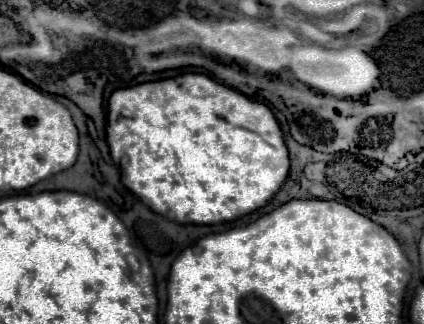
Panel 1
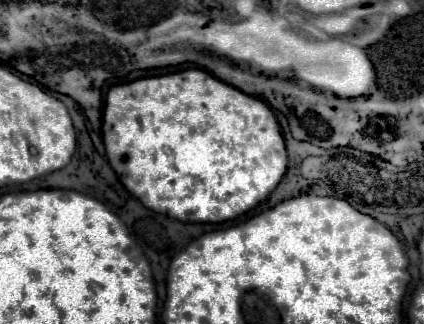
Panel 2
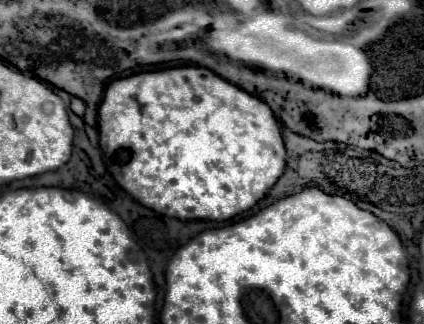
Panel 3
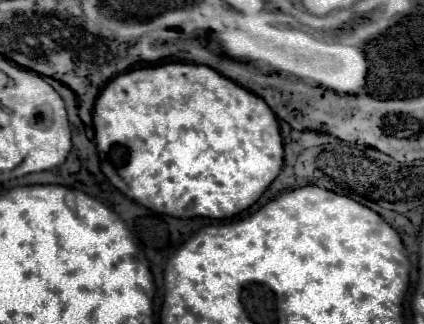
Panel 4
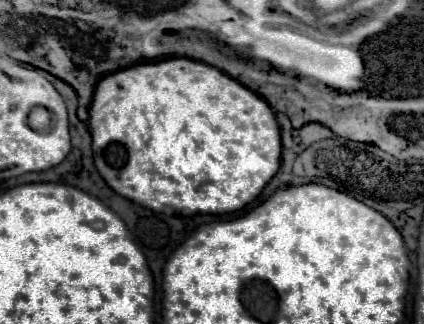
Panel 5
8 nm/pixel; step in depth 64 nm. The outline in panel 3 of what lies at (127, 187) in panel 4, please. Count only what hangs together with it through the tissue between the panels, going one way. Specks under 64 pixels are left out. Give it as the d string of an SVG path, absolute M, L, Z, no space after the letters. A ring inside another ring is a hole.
M176 66L176 68L166 68L166 70L140 72L140 74L132 74L132 76L114 80L106 88L102 104L98 108L98 130L100 130L102 158L104 158L108 172L116 180L116 184L120 188L124 188L132 198L136 198L146 208L150 208L158 214L164 214L164 216L178 218L178 220L216 220L216 222L230 220L230 218L250 210L256 202L260 202L266 196L266 192L276 184L276 180L280 178L280 174L284 172L284 166L286 166L286 150L284 150L280 126L278 126L278 120L272 114L270 106L264 100L238 88L236 84L220 78L212 70L200 68L200 66Z

